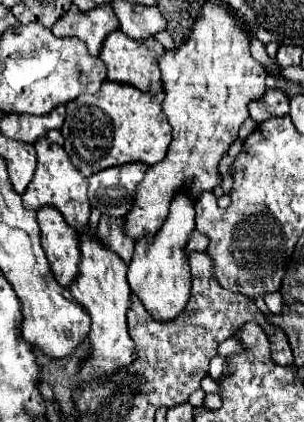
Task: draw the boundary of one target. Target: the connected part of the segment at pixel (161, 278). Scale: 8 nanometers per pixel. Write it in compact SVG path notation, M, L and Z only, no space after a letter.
M177 193L171 205L171 213L165 219L163 227L155 237L139 239L135 243L135 255L131 259L127 281L131 291L141 299L147 313L157 321L171 321L175 319L187 305L191 293L191 273L189 261L183 253L183 247L195 229L195 209L193 201L185 193Z

